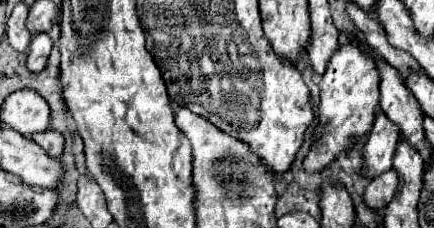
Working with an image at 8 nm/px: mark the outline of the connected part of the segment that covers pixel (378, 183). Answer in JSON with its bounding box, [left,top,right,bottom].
[363,169,399,211]

